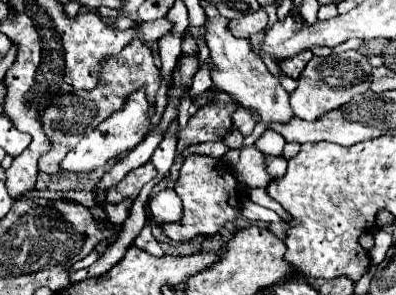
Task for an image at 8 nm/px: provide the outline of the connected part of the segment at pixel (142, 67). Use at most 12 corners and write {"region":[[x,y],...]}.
{"region":[[142,42],[104,64],[100,86],[54,98],[44,110],[52,150],[38,168],[60,174],[60,160],[124,98],[148,88],[160,70]]}

